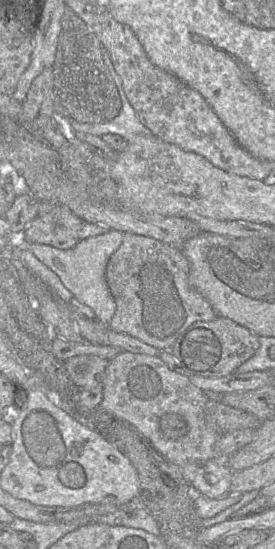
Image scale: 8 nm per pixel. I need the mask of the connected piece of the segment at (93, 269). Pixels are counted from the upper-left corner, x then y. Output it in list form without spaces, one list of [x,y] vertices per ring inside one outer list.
[[[110,229],[106,233],[80,240],[72,249],[62,250],[37,243],[30,246],[30,251],[58,275],[74,297],[94,311],[100,323],[108,326],[116,311],[116,303],[107,285],[105,270],[110,256],[120,247],[122,240],[122,232]]]

